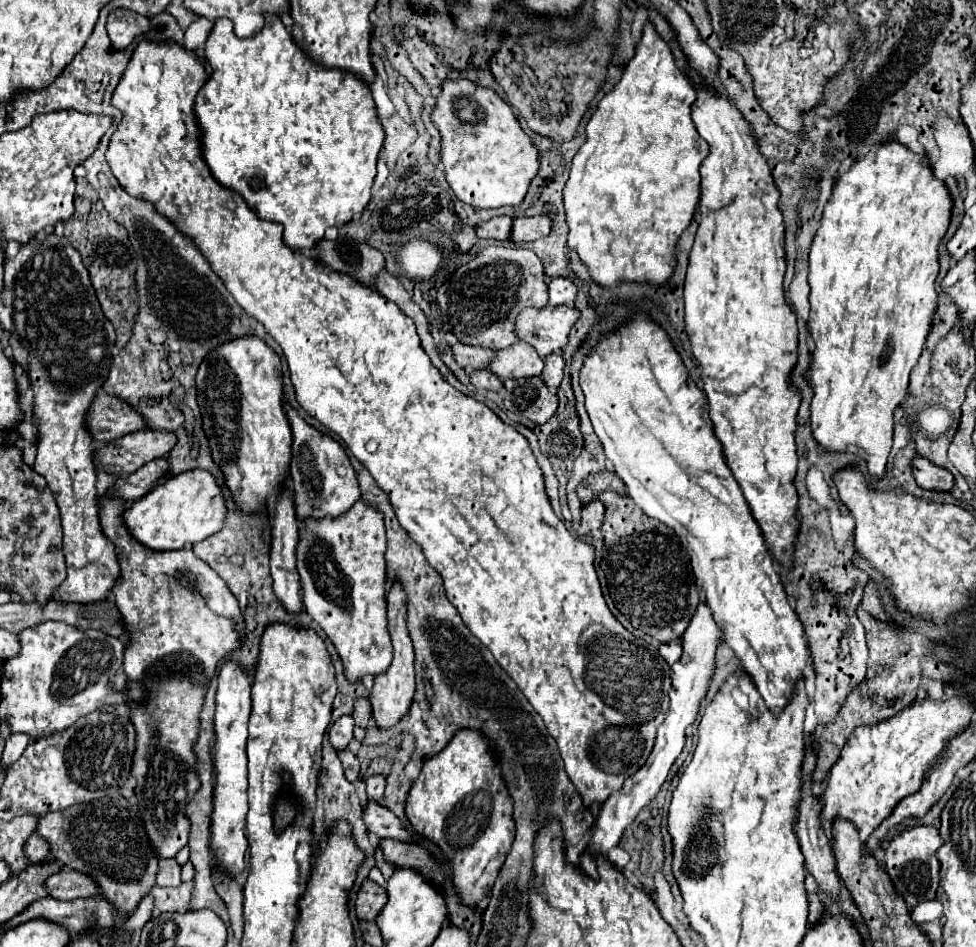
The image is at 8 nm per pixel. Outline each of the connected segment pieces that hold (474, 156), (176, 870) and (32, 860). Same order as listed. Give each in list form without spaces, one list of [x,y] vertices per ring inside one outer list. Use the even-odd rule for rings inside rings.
[[[446,79],[442,83],[440,95],[436,97],[430,121],[440,133],[440,163],[444,165],[446,181],[460,201],[472,207],[514,207],[522,203],[528,185],[538,171],[538,151],[530,137],[522,131],[508,103],[504,103],[492,89],[474,85],[468,79]]]
[[[162,859],[158,865],[158,881],[160,887],[178,887],[180,879],[180,865],[174,859]]]
[[[32,833],[26,841],[26,859],[28,859],[28,863],[38,865],[38,863],[46,861],[46,857],[48,857],[48,843],[42,837],[38,837],[36,833]]]

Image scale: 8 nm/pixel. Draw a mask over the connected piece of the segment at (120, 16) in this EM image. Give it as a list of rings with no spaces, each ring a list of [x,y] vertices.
[[[122,7],[122,9],[116,9],[116,17],[108,19],[106,31],[116,49],[126,49],[136,35],[142,35],[148,31],[148,25],[150,25],[148,17]]]

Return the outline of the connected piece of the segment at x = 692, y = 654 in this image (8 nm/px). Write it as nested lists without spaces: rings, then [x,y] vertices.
[[[700,601],[696,615],[692,617],[686,633],[682,635],[682,657],[680,661],[672,667],[672,689],[670,689],[670,711],[666,721],[658,727],[658,737],[656,737],[656,745],[648,757],[648,761],[632,775],[624,781],[622,789],[618,793],[612,793],[596,819],[594,825],[594,837],[592,843],[588,845],[588,849],[582,853],[580,857],[580,867],[586,875],[590,877],[598,877],[596,873],[596,863],[594,857],[596,855],[606,855],[614,845],[618,845],[624,829],[636,819],[636,815],[642,811],[642,807],[646,807],[660,791],[660,787],[664,785],[672,763],[676,761],[676,757],[682,753],[684,747],[684,729],[696,719],[696,715],[700,713],[700,701],[704,699],[708,685],[710,685],[710,675],[714,671],[714,655],[716,655],[716,647],[722,641],[722,633],[718,631],[718,625],[710,613],[710,609]]]

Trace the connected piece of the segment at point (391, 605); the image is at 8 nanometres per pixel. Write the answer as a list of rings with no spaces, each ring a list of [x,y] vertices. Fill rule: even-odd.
[[[398,583],[392,585],[386,601],[388,601],[388,631],[392,635],[394,659],[392,659],[390,669],[384,675],[378,675],[374,679],[374,689],[370,693],[372,715],[376,721],[376,727],[382,731],[392,729],[396,723],[402,721],[402,717],[410,711],[410,701],[412,701],[414,689],[416,689],[416,683],[414,683],[414,649],[412,649],[412,641],[410,641],[408,629],[406,629],[406,595]]]

